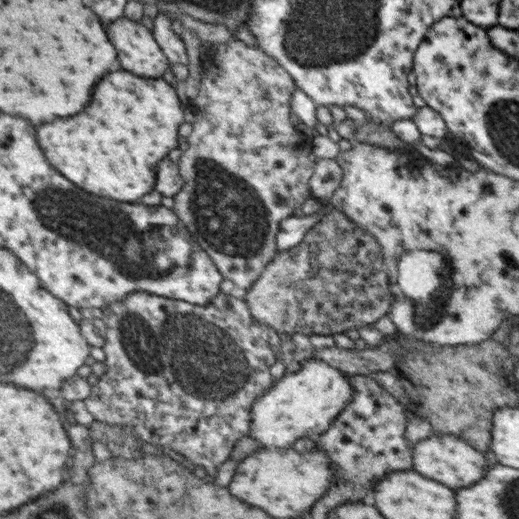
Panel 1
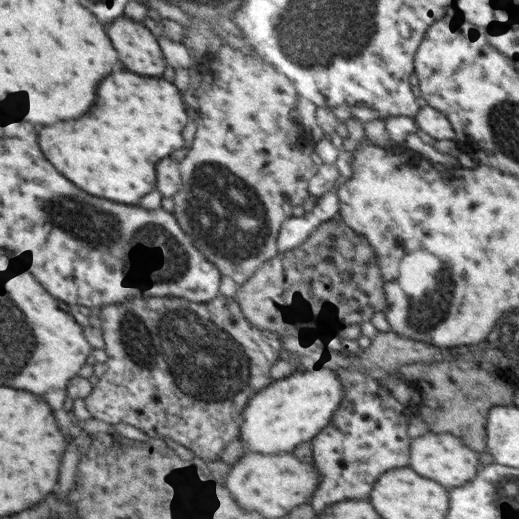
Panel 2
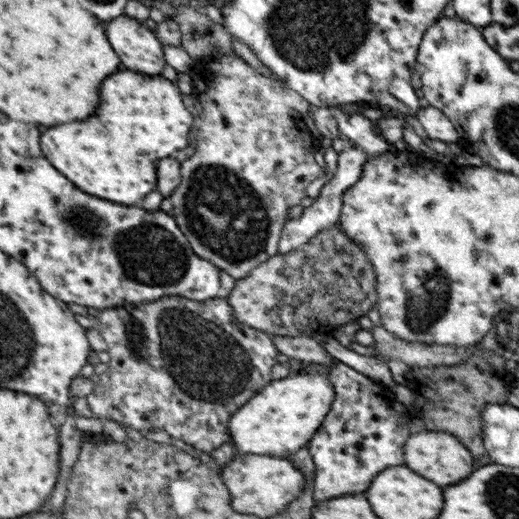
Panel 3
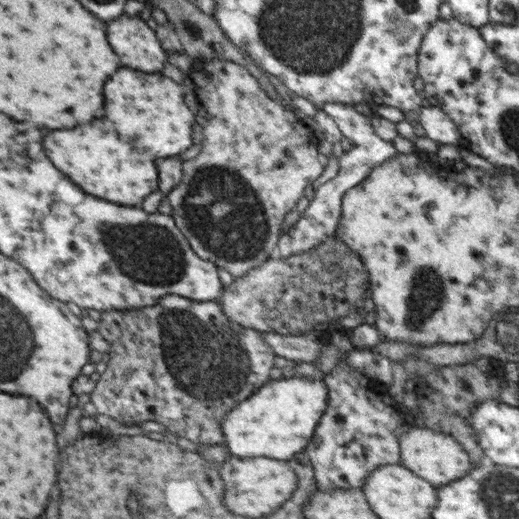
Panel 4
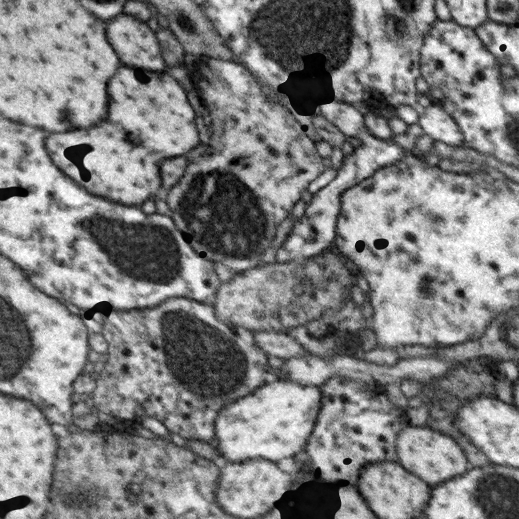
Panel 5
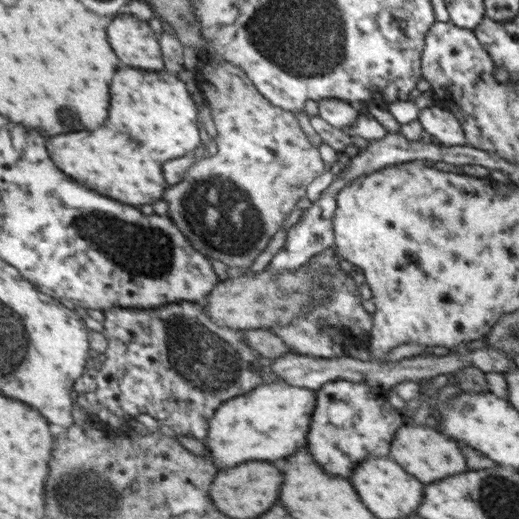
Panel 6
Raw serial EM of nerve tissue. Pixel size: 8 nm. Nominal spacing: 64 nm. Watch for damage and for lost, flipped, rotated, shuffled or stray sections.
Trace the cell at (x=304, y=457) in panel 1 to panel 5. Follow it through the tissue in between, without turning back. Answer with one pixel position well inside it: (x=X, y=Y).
(x=247, y=491)

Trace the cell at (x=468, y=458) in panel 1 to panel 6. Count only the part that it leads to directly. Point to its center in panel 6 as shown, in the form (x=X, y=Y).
(x=429, y=456)

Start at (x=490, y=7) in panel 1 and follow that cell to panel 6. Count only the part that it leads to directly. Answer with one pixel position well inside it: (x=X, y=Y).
(x=465, y=6)

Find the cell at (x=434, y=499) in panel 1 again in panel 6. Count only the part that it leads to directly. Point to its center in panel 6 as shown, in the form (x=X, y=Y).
(x=382, y=485)

